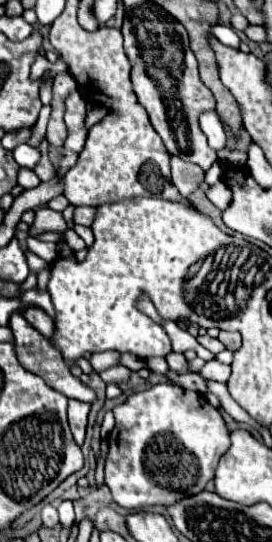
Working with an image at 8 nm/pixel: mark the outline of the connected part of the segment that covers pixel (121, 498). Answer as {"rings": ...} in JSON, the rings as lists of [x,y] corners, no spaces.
{"rings":[[[158,383],[142,393],[130,395],[122,405],[114,407],[114,417],[116,425],[108,437],[110,455],[104,467],[104,483],[110,487],[110,493],[120,507],[142,509],[174,503],[186,495],[204,491],[206,483],[214,477],[220,457],[230,447],[230,433],[218,409],[214,409],[204,395],[172,383]]]}

